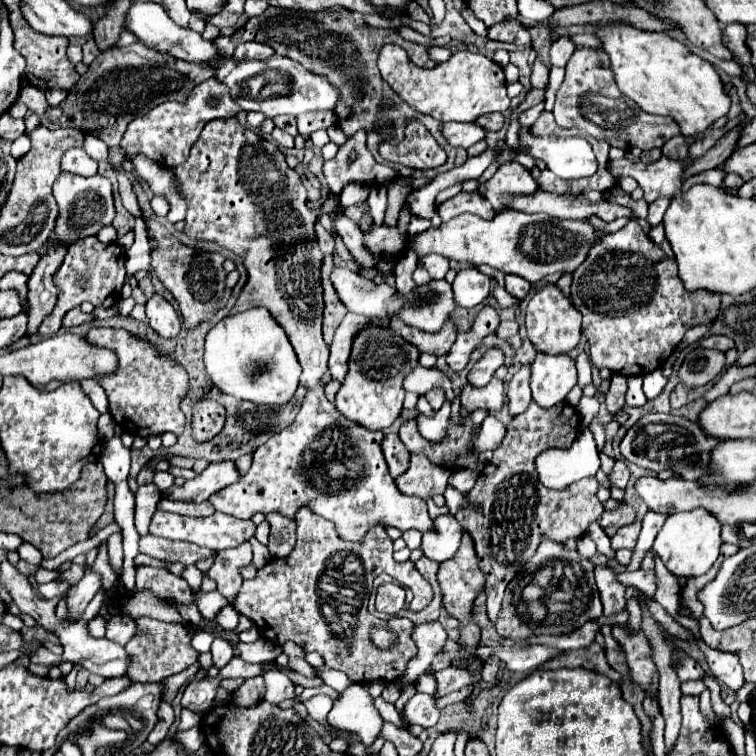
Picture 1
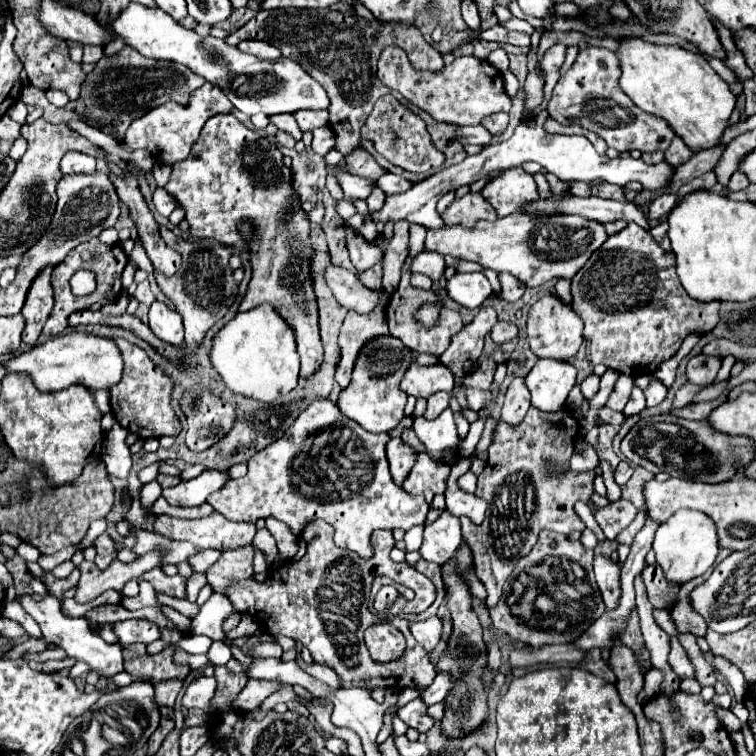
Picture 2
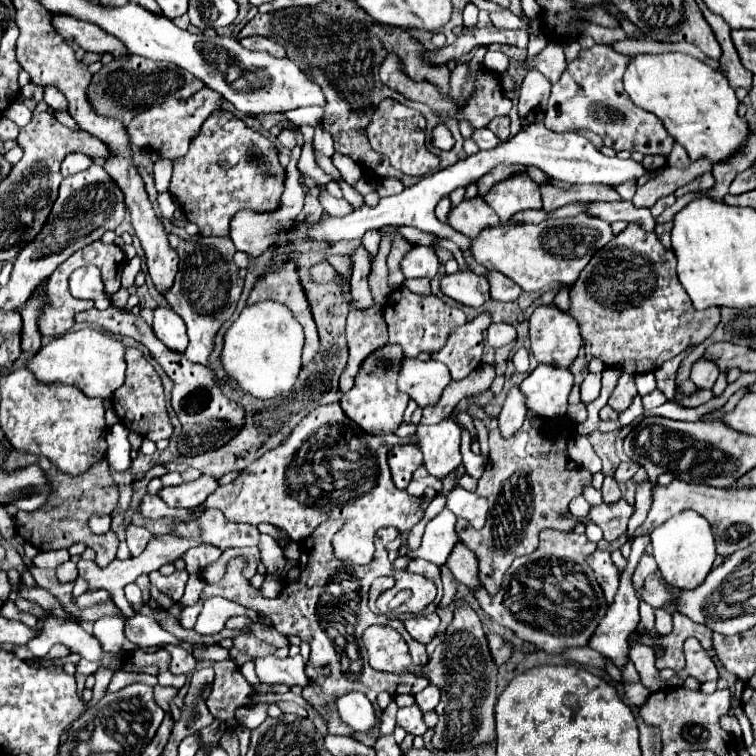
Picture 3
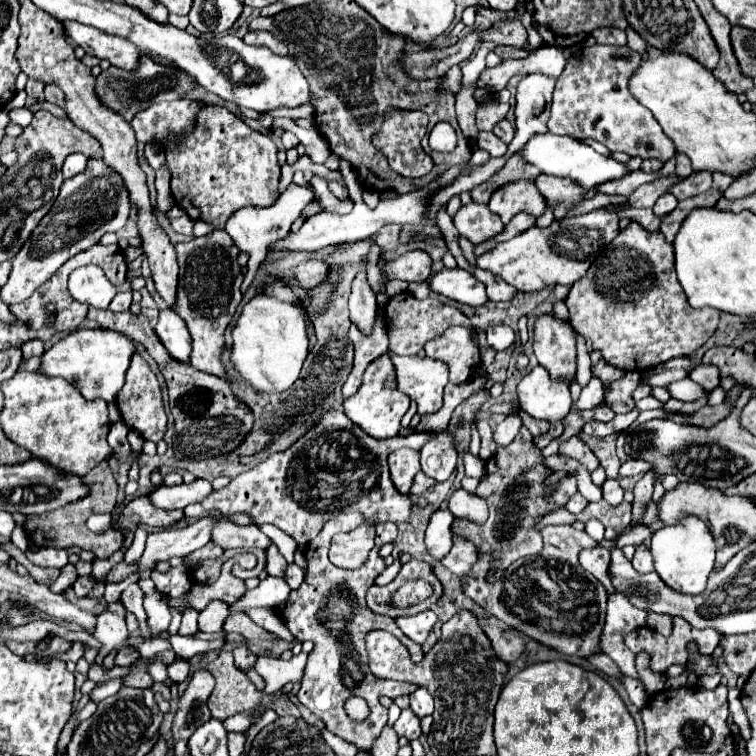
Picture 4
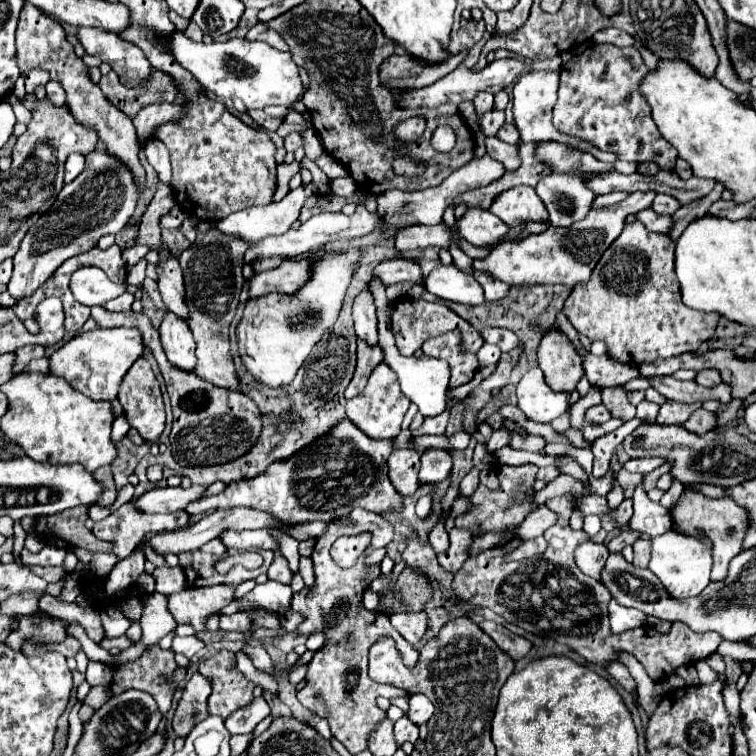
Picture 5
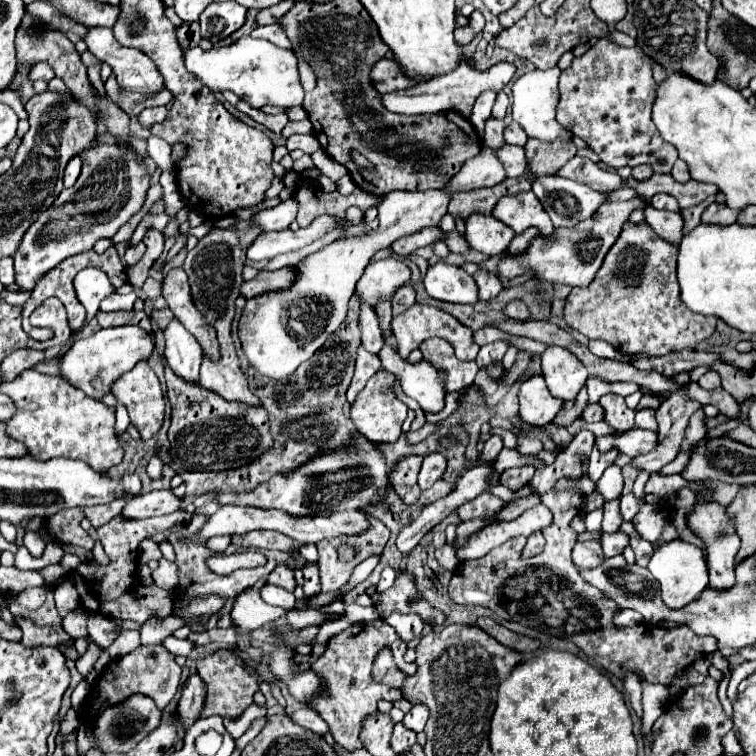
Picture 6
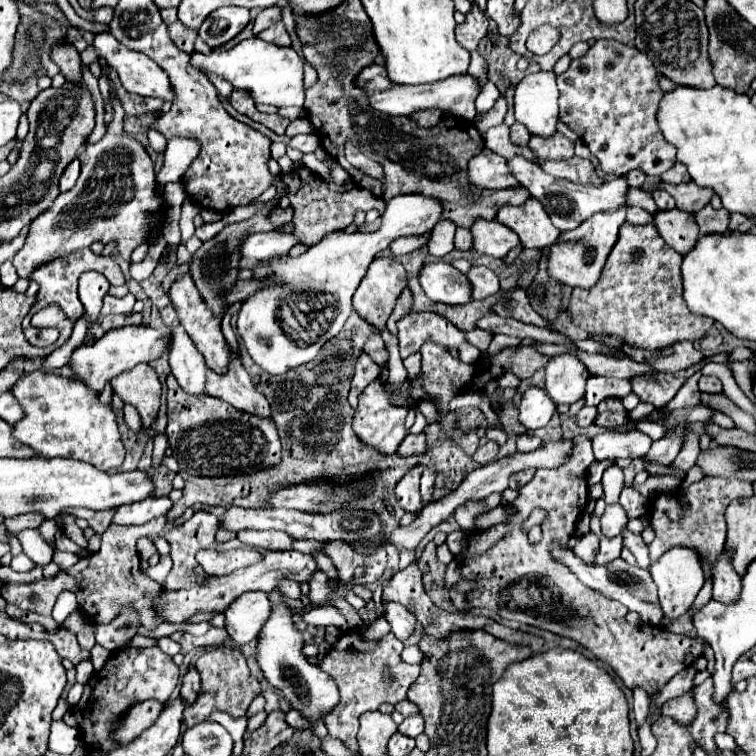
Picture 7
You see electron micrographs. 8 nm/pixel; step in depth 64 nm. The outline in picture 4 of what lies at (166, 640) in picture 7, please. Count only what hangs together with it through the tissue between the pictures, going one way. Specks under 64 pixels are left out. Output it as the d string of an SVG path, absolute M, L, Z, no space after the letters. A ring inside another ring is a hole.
M162 632L160 638L168 640L172 644L172 649L176 655L184 658L192 658L196 652L208 652L208 650L220 649L225 645L224 639L204 641L190 636L180 636L180 634L172 636L168 632Z

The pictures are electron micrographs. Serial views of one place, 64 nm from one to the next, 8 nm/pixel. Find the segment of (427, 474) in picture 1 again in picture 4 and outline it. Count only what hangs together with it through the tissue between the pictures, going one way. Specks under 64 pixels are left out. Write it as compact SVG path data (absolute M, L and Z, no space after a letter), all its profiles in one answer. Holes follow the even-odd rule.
M418 472L416 478L414 478L414 484L412 484L410 492L416 492L416 496L418 496L420 492L426 492L428 488L434 488L436 484L438 484L436 480L430 480L430 476L426 476L424 472Z

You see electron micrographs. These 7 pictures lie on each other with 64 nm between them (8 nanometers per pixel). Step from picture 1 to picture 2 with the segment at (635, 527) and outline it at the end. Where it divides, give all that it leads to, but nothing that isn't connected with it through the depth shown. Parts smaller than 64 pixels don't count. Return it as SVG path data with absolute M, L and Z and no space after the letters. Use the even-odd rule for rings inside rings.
M642 510L642 512L638 512L638 516L634 518L634 522L628 526L628 528L624 528L618 536L616 536L616 544L626 544L626 546L630 546L632 542L634 542L634 536L636 536L636 532L644 526L644 522L646 522L646 510Z

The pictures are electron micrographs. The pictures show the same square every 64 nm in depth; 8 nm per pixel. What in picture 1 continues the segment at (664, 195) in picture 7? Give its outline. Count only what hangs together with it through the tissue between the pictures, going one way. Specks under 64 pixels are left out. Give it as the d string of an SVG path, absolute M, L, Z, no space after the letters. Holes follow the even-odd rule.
M658 198L656 202L650 204L650 208L648 208L648 224L650 224L652 228L662 222L662 216L664 216L670 200L672 200L672 198Z

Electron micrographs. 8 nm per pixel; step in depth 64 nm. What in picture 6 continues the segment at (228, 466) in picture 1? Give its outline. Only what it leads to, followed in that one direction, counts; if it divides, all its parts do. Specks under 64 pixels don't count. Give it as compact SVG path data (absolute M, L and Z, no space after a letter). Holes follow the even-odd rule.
M152 490L142 496L134 496L122 510L126 518L150 518L172 514L182 506L184 498L178 498L172 490Z

